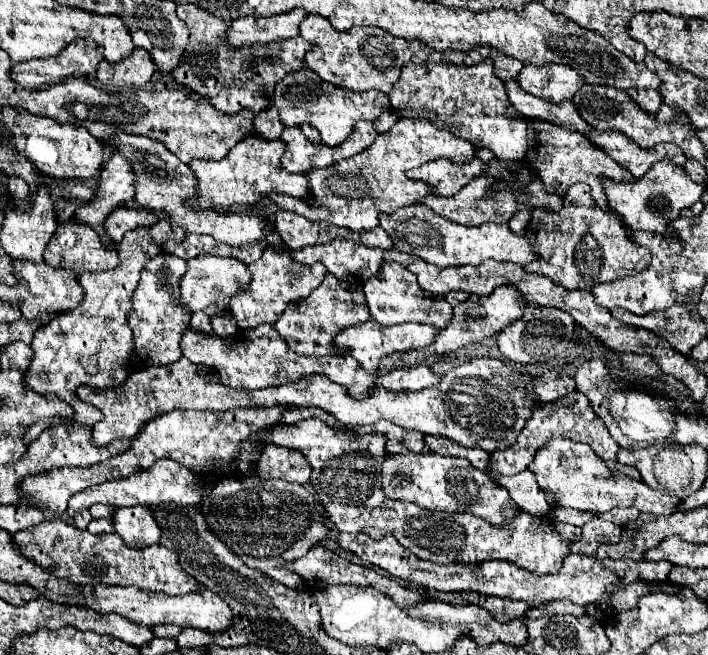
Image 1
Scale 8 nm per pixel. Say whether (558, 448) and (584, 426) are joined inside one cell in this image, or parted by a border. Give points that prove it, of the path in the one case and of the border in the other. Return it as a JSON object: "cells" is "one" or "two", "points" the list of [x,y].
{"cells":"two","points":[[529,469],[537,451],[546,442],[549,442],[552,438],[562,437],[589,445],[612,470],[620,471],[633,479],[640,480]]}

